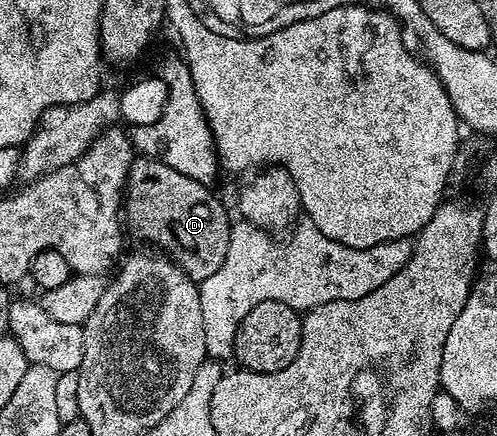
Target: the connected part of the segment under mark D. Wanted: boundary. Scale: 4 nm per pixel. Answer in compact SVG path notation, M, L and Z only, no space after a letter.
M134 156L129 168L129 178L125 181L123 194L123 221L137 237L146 237L153 245L158 245L160 252L174 261L191 280L198 283L207 280L219 267L223 267L223 259L227 259L229 246L229 230L231 220L225 205L209 190L204 181L196 181L187 175L179 175L175 167L167 167L153 157Z

